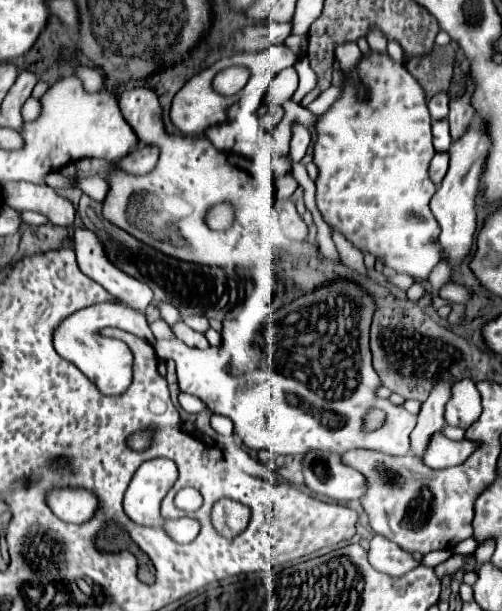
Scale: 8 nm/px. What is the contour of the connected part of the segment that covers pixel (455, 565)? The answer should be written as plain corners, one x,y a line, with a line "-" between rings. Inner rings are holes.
454,553
450,559
446,559
444,563
440,563
440,565
436,565
436,567
434,567
434,569
436,569
438,579
452,577
452,575
454,575
454,573
458,573
460,569
464,569
466,561
468,561
468,555
458,555
458,553

